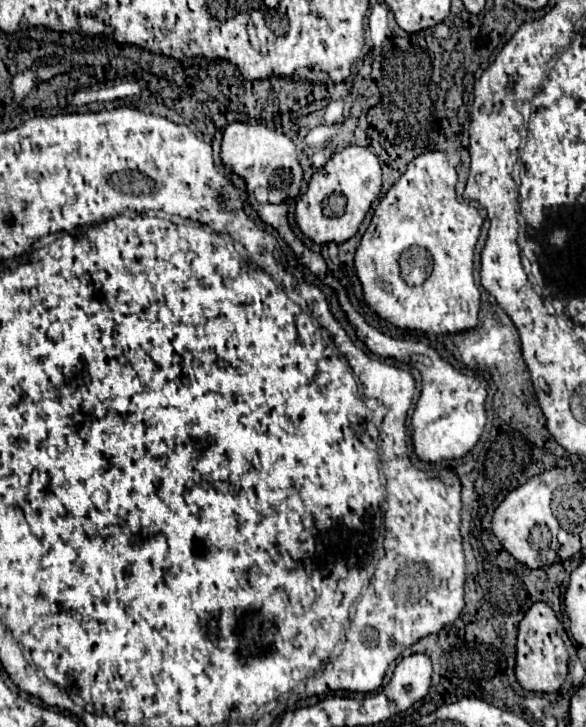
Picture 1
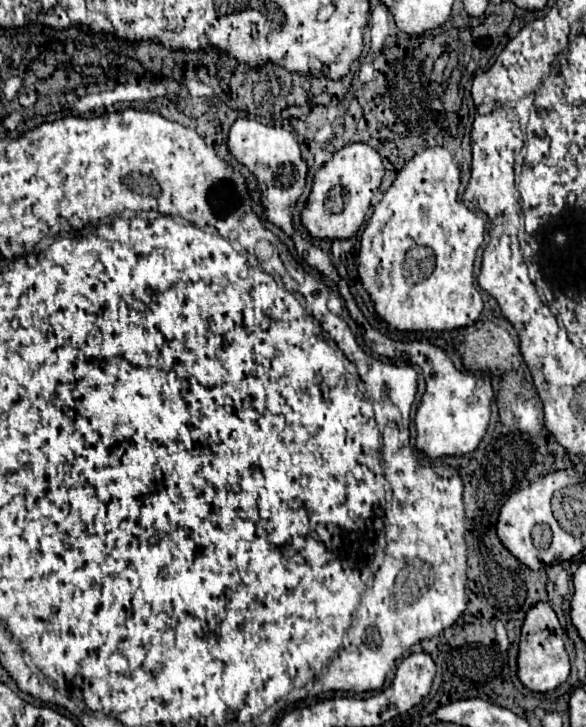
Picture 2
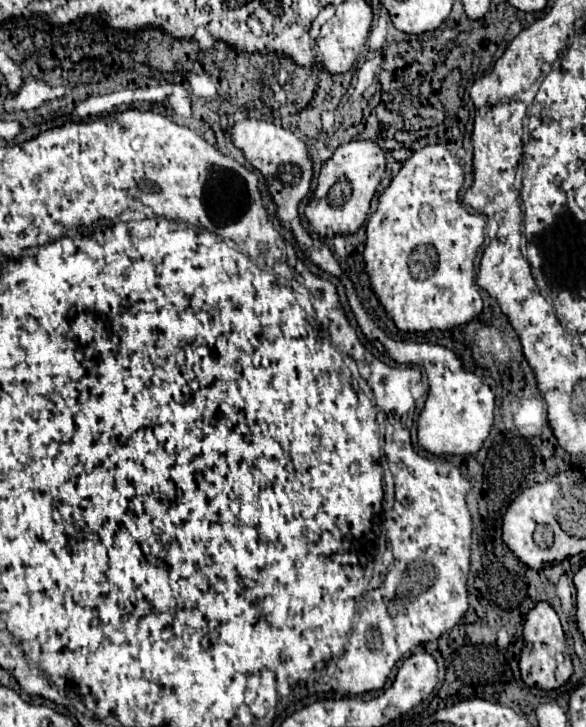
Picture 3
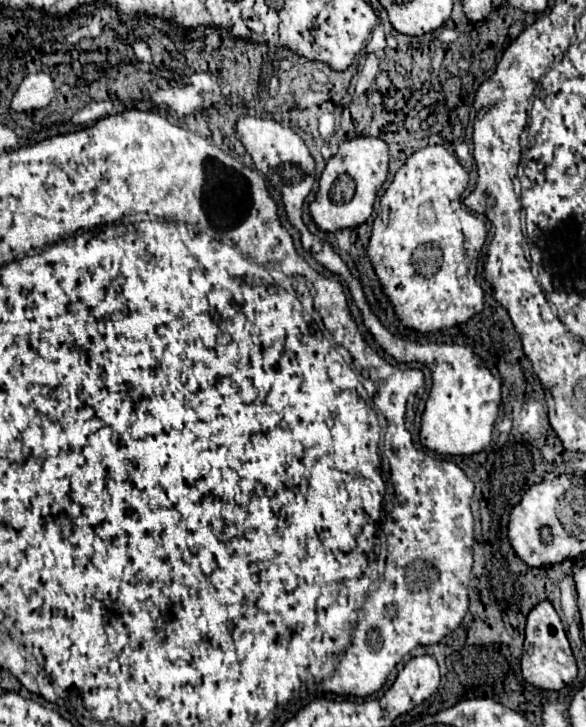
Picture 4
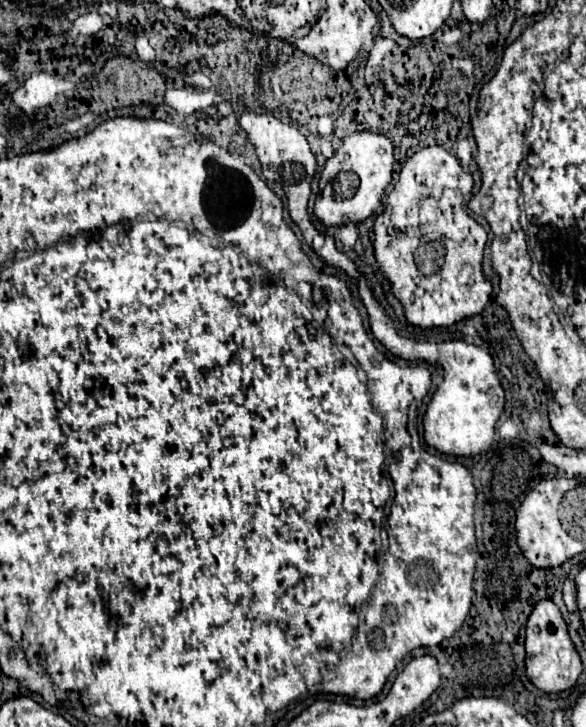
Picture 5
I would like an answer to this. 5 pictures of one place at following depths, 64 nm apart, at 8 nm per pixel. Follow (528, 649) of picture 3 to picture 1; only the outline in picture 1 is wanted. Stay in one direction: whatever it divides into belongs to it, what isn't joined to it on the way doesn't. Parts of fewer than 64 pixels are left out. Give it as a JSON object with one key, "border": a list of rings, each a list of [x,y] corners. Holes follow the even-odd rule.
{"border":[[[536,602],[530,606],[530,614],[518,624],[518,644],[516,644],[516,678],[524,690],[532,692],[556,692],[568,676],[568,652],[564,648],[564,626],[556,618],[554,610]]]}

